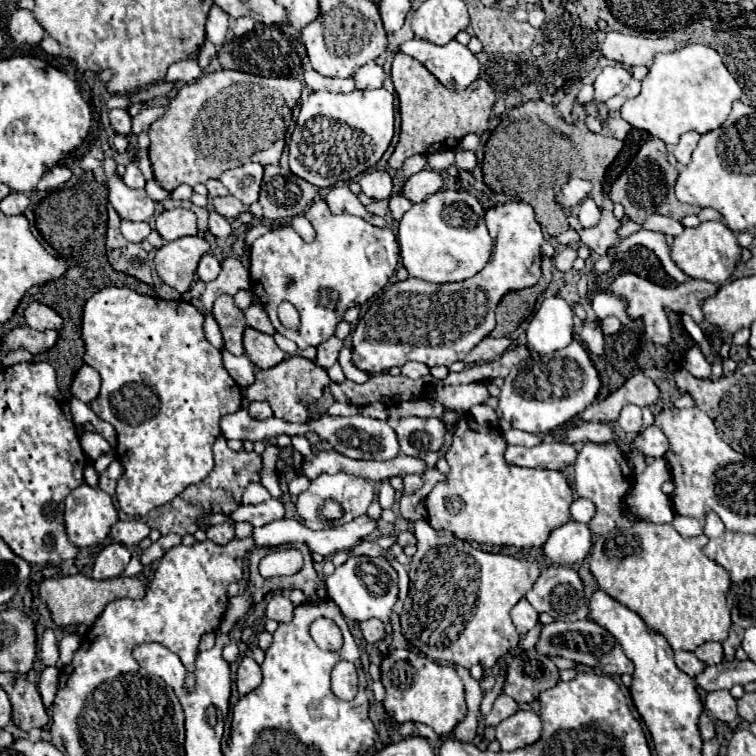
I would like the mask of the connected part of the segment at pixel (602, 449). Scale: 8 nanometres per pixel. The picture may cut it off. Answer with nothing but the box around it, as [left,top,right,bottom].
[573,440,635,534]

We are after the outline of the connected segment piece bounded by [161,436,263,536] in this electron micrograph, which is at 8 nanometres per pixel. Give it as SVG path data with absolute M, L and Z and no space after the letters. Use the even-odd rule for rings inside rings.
M219 436L213 446L213 454L215 454L215 468L207 476L207 480L189 486L181 496L177 496L173 502L169 502L161 508L161 532L163 534L175 532L179 536L185 536L185 534L193 534L195 530L207 530L209 526L199 524L199 520L205 514L235 512L241 506L241 496L243 496L243 490L247 488L247 484L261 480L263 460L257 452L245 452L245 450L233 452L227 448L225 438ZM185 512L189 512L189 514L185 514ZM185 516L189 516L189 518L185 518Z

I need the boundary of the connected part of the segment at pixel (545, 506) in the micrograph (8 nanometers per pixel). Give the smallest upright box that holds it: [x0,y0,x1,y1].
[427,414,573,548]

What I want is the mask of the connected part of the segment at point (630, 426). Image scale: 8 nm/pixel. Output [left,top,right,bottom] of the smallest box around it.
[617,404,641,436]

